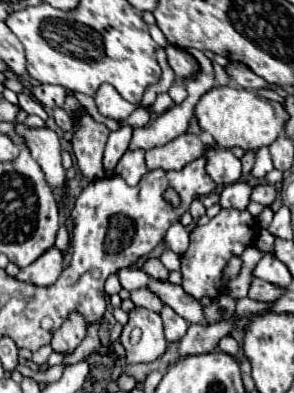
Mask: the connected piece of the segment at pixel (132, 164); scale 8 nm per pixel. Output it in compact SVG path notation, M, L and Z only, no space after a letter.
M129 149L125 151L125 155L119 159L115 173L121 175L129 185L137 185L141 181L141 177L147 173L147 165L145 165L145 151L143 149Z

